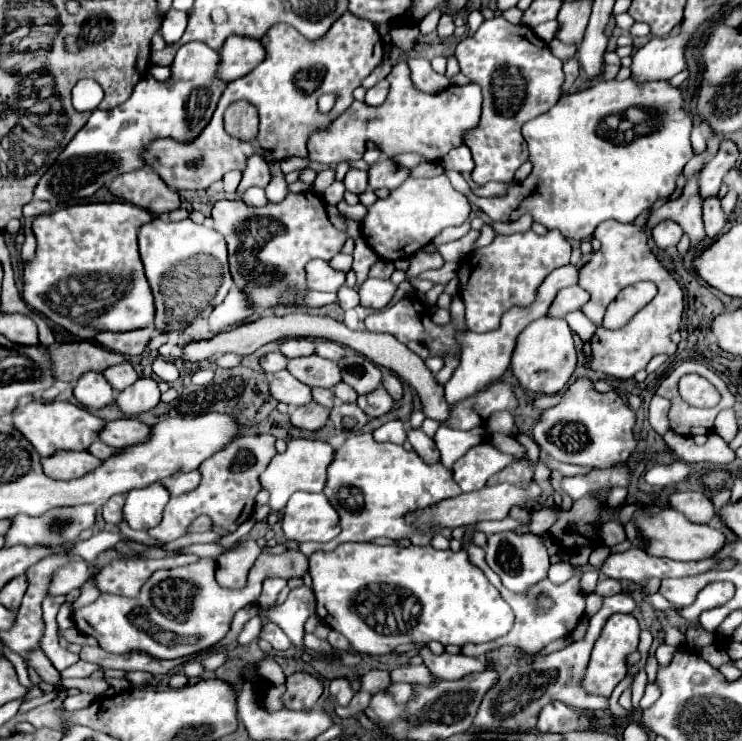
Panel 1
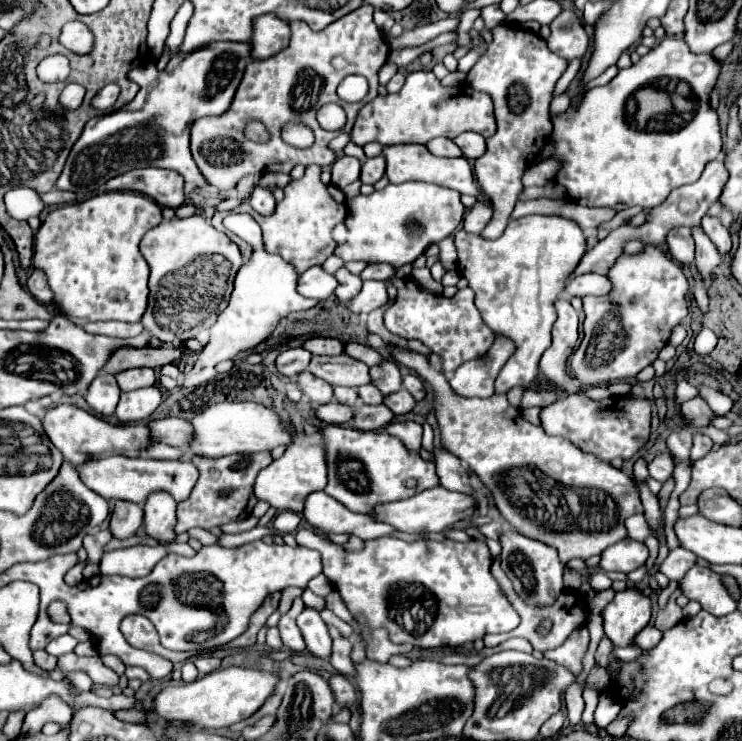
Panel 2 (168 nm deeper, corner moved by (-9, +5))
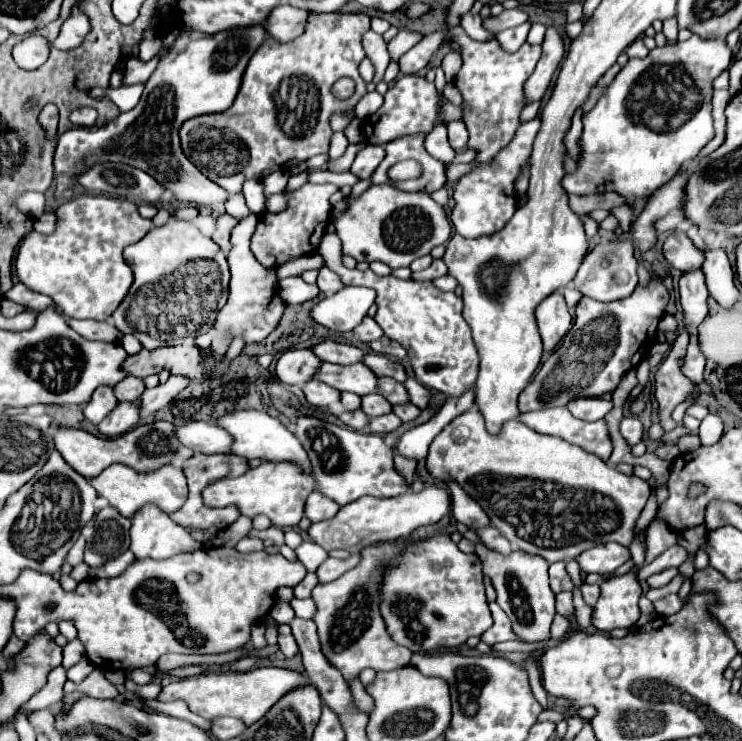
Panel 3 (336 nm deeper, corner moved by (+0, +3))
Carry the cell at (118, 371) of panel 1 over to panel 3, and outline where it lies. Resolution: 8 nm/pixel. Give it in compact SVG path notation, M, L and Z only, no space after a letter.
M128 376L114 386L114 392L120 402L136 402L144 392L144 382L136 376Z

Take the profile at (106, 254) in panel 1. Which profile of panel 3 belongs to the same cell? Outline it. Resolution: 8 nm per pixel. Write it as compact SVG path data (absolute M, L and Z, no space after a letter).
M84 194L70 202L64 202L56 210L58 228L54 234L38 234L30 232L16 254L16 276L18 280L34 292L46 294L58 304L66 316L70 318L90 318L90 320L108 320L114 308L124 300L128 288L132 284L132 268L124 262L122 250L124 246L138 242L152 228L152 220L146 220L138 214L136 204L120 198L108 196L92 196Z

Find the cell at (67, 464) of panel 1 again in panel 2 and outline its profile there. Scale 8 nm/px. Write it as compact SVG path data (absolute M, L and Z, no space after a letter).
M109 456L109 458L91 458L79 466L75 466L83 484L89 486L93 492L101 494L103 498L119 498L119 500L131 500L131 502L145 502L145 498L155 490L169 492L177 502L189 498L197 478L199 470L191 462L181 460L151 460L151 458L129 458L129 456Z

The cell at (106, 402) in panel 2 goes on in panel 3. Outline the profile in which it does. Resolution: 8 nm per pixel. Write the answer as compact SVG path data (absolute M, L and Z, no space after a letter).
M100 386L92 394L92 400L88 402L88 406L84 408L84 416L92 424L100 424L116 406L118 406L118 400L114 396L114 390L110 386Z

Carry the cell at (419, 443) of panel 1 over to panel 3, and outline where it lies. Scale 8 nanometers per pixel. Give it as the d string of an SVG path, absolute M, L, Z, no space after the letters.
M448 482L450 492L452 492L452 512L456 522L468 526L468 528L484 528L490 524L486 512L456 484L456 482Z

